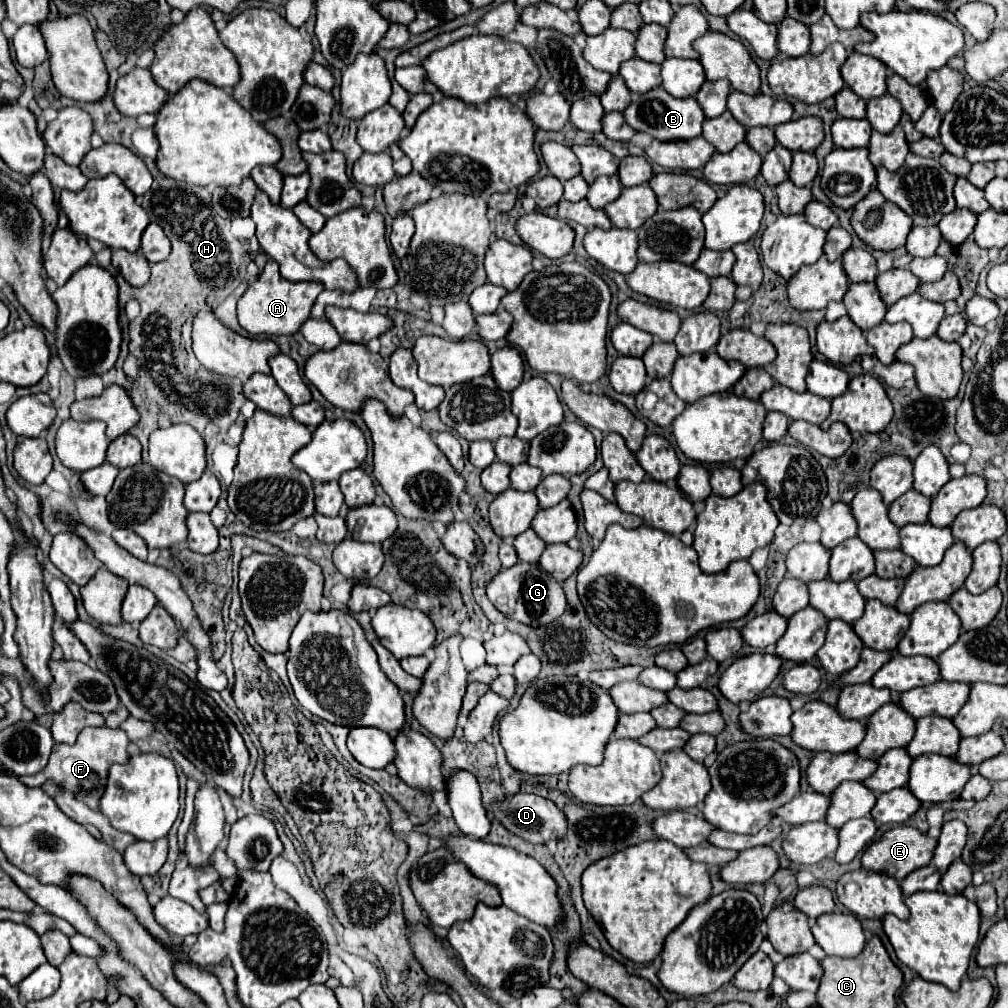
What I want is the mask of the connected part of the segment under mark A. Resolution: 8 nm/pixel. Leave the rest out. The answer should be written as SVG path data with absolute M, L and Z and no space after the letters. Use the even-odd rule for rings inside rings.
M267 260L263 274L247 288L247 292L237 302L239 324L249 334L295 334L301 324L311 316L311 308L321 294L321 282L289 282L279 274L279 266Z

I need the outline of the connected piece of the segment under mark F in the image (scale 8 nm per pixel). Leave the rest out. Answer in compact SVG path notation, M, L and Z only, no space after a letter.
M85 728L73 746L69 744L55 744L53 752L49 756L49 764L45 766L45 772L39 772L35 776L23 776L21 782L27 786L41 786L47 778L55 780L61 788L71 790L79 800L85 800L93 810L97 810L97 800L101 798L105 784L107 784L107 774L111 764L125 764L129 762L129 738L121 728Z

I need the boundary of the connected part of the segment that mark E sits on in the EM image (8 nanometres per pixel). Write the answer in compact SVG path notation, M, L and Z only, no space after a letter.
M897 826L889 832L885 832L877 842L873 842L869 848L865 848L863 856L861 856L861 866L865 870L875 870L875 872L885 872L889 876L893 876L895 880L903 880L907 874L911 874L913 870L927 866L933 858L933 850L937 846L935 838L929 838L925 834L921 834L917 828L911 826Z

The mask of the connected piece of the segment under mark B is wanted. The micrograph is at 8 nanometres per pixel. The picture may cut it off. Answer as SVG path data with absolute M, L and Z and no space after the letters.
M661 86L635 96L623 116L635 130L647 132L657 140L689 140L701 136L701 124L705 120L705 114L695 98L675 98Z

